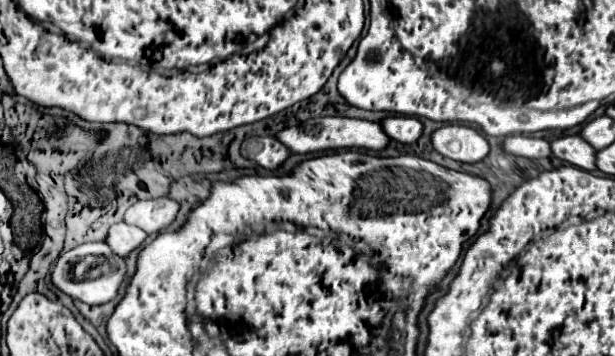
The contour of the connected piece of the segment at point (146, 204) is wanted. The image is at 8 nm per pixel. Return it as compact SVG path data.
M167 196L155 200L141 200L125 212L123 222L141 228L147 234L155 234L165 230L175 220L177 210L179 204Z

